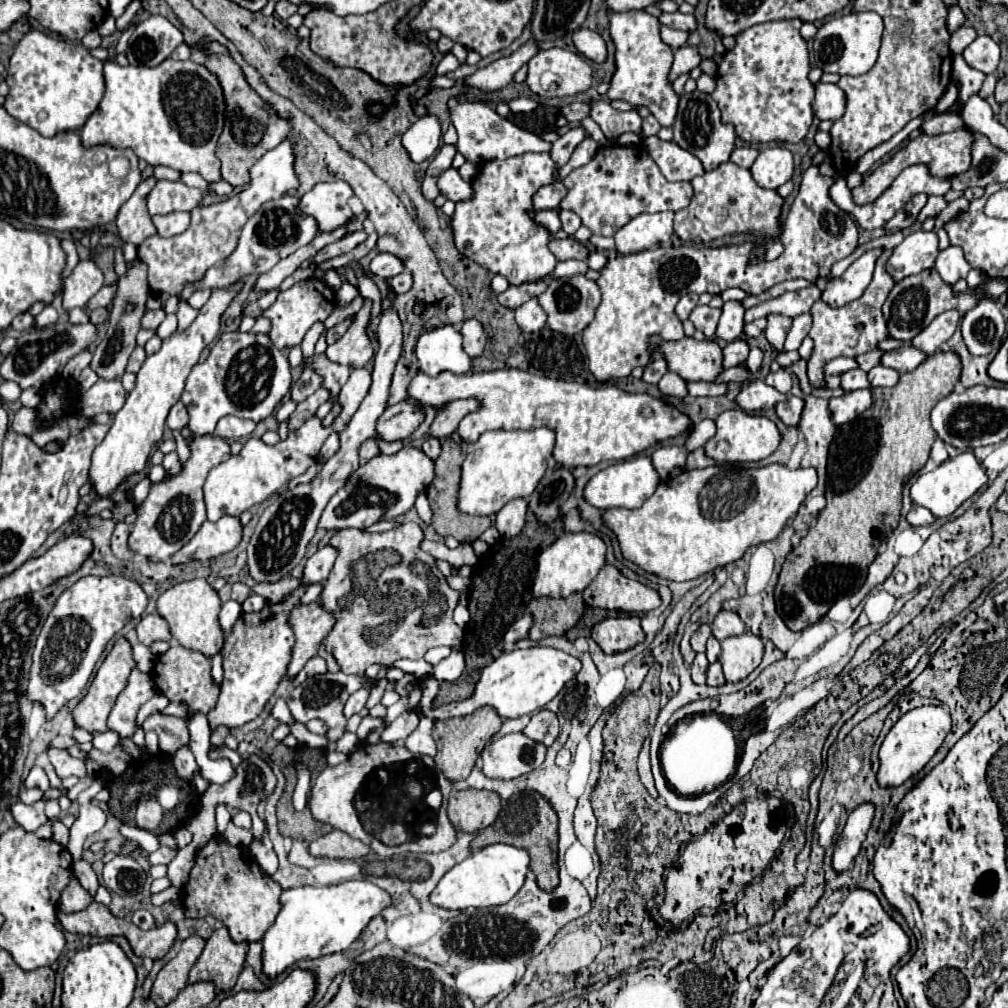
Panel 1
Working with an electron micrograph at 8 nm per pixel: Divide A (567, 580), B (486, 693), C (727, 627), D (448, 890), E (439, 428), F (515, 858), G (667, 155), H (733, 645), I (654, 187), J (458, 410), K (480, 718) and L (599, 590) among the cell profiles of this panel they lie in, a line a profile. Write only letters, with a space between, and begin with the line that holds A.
A
B
C
D F
E J
G
H
I
K
L

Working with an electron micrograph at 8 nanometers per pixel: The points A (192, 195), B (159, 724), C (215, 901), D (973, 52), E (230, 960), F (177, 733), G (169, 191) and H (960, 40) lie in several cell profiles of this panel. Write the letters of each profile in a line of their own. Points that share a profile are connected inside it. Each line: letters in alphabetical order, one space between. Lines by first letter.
A G
B F
C
D
E
H

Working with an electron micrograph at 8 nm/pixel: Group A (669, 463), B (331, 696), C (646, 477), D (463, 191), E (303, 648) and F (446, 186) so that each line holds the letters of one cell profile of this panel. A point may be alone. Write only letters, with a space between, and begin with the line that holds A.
A
B
C
D F
E

